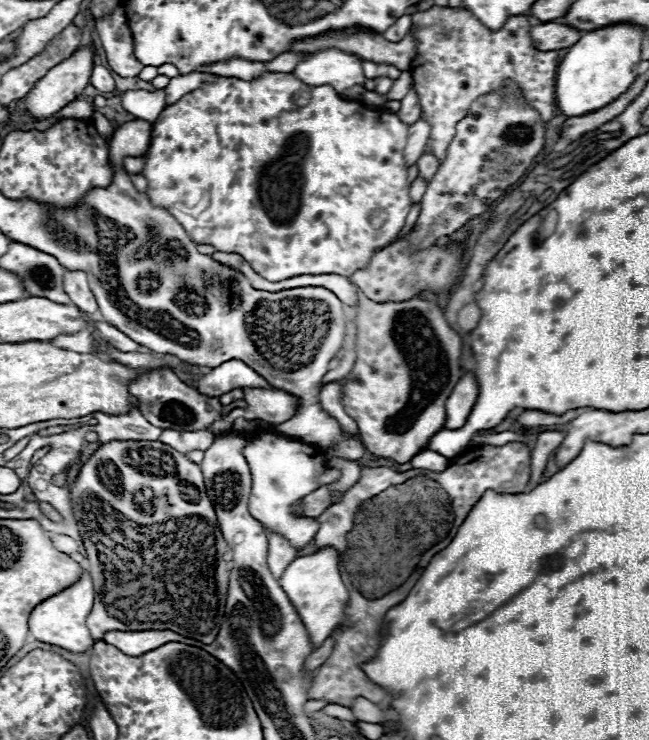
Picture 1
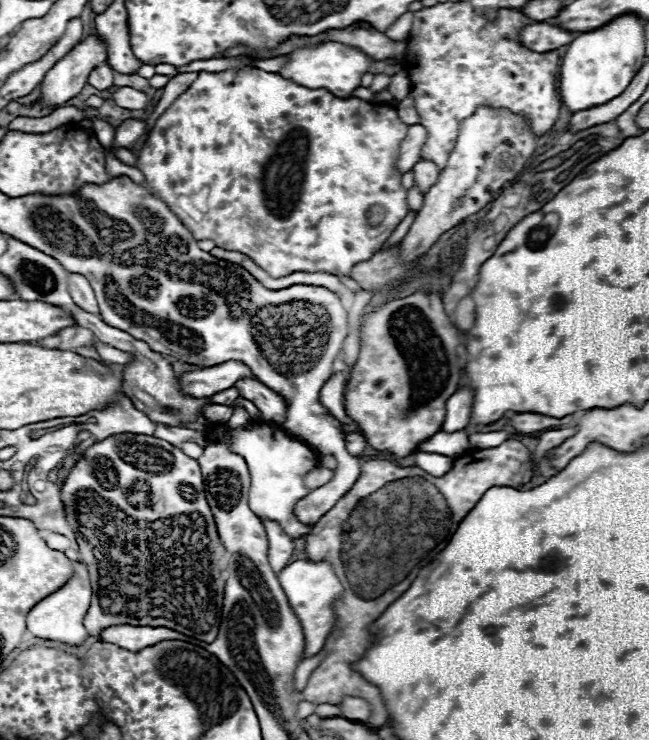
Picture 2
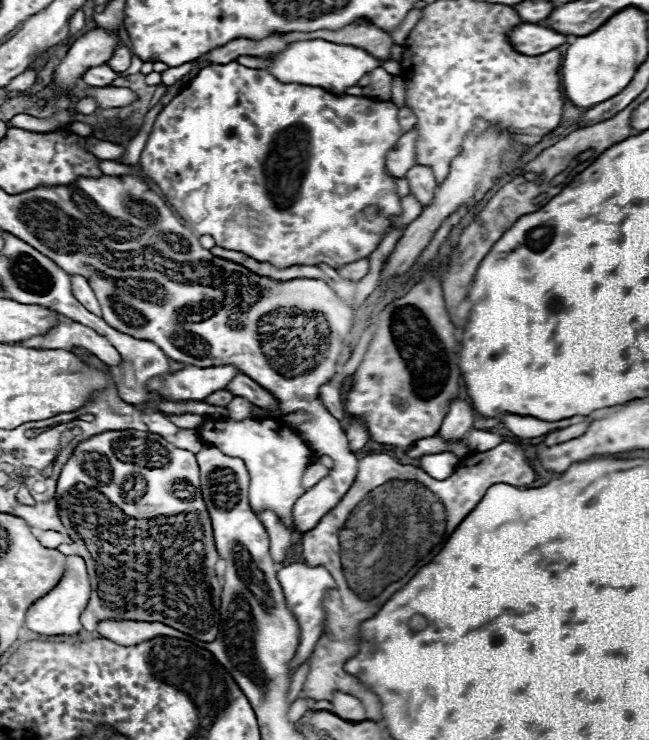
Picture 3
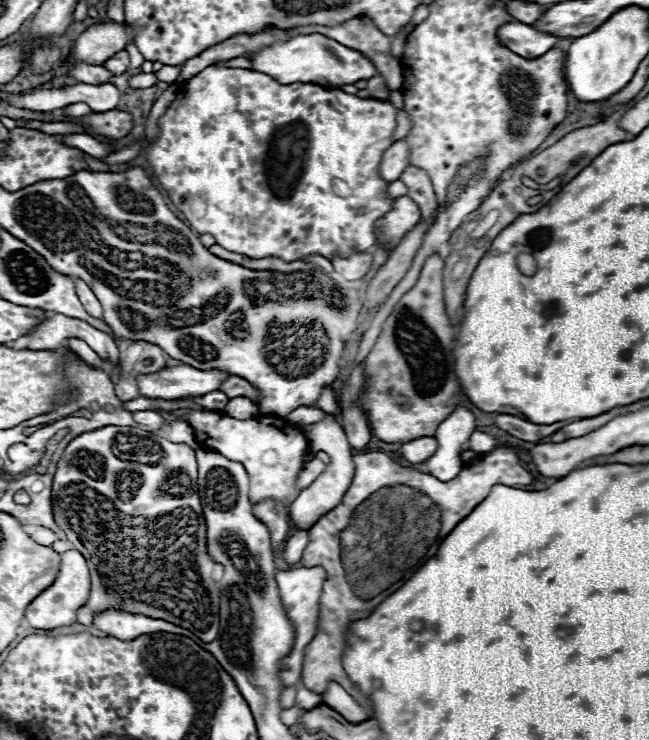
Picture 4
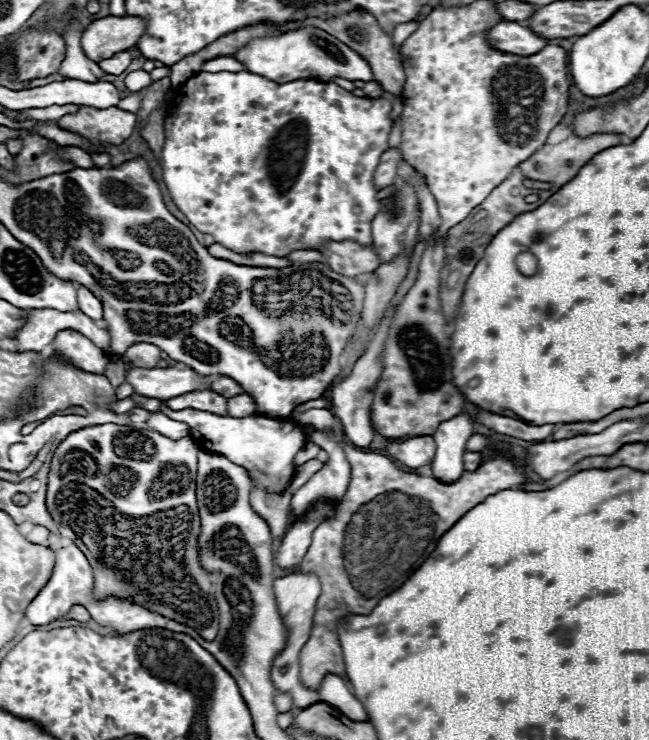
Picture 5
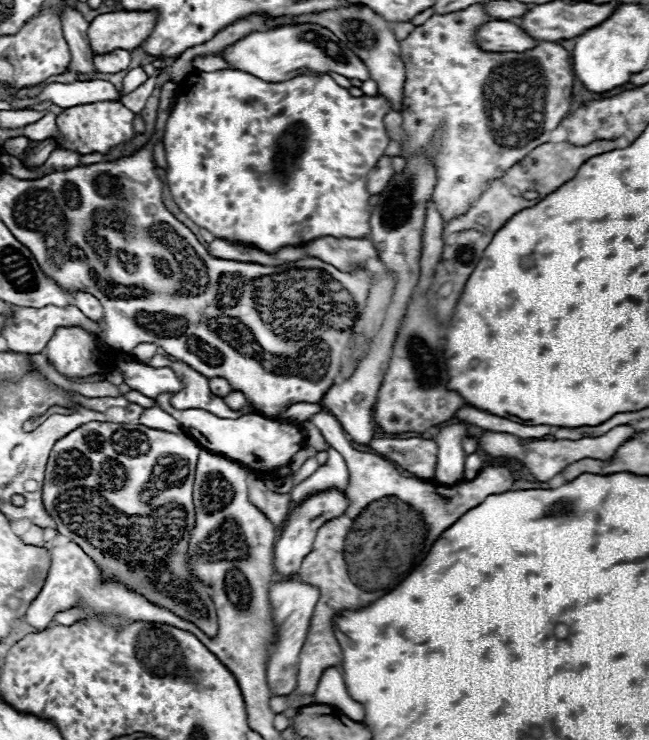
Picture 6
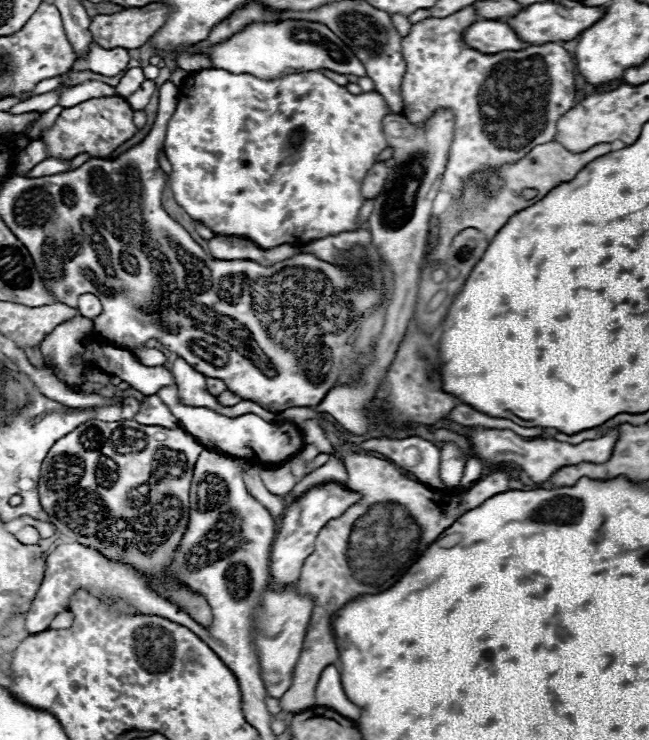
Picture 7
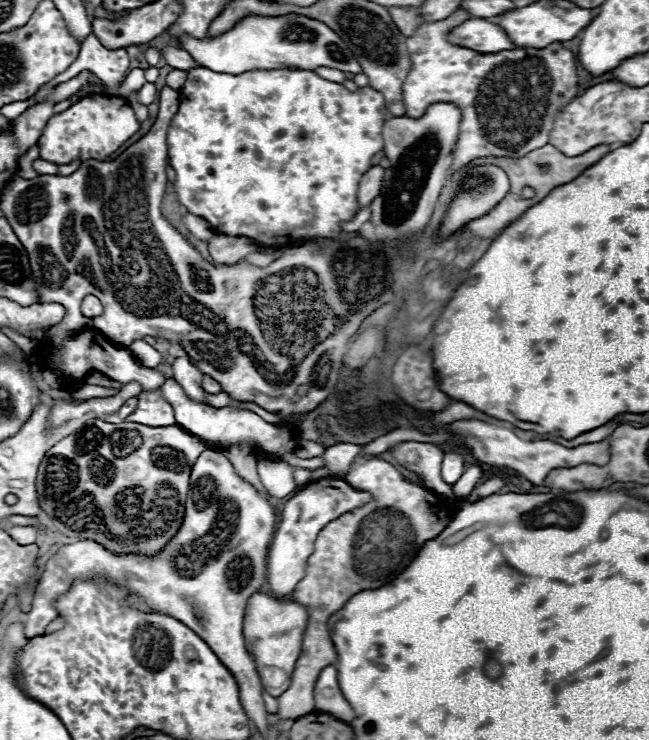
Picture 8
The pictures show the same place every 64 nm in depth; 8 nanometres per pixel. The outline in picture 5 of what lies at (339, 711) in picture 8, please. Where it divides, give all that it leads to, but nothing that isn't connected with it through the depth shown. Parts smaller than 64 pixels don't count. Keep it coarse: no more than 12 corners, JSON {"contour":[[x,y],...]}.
{"contour":[[328,674],[320,700],[350,720],[368,720],[364,706],[340,676]]}

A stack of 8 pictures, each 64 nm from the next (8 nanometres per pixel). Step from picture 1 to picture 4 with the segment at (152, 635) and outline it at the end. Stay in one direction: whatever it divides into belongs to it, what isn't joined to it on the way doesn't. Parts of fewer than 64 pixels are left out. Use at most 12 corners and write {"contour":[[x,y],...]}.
{"contour":[[108,610],[96,628],[118,640],[144,634],[190,632],[170,622]]}

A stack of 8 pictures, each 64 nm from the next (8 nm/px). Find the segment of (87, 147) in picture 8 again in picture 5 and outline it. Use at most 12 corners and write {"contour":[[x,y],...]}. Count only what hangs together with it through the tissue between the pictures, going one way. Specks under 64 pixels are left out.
{"contour":[[84,106],[57,123],[98,150],[122,144],[136,116]]}

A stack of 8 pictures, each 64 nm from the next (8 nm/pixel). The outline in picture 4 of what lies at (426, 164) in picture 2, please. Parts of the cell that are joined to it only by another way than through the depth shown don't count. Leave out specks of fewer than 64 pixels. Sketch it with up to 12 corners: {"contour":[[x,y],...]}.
{"contour":[[408,166],[400,180],[408,196],[418,202],[422,218],[438,208],[430,176]]}

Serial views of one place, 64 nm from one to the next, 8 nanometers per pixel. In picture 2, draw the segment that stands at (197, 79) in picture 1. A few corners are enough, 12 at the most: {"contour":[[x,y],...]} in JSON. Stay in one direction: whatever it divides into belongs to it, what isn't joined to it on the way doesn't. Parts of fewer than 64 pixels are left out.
{"contour":[[184,72],[170,78],[152,116],[146,120],[148,130],[190,84],[196,72]]}

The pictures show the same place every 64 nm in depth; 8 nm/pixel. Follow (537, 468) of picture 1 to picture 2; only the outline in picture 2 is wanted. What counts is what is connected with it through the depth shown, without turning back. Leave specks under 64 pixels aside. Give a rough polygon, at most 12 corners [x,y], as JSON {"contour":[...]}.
{"contour":[[576,428],[542,432],[532,460],[538,464],[562,444],[562,440],[574,436]]}

